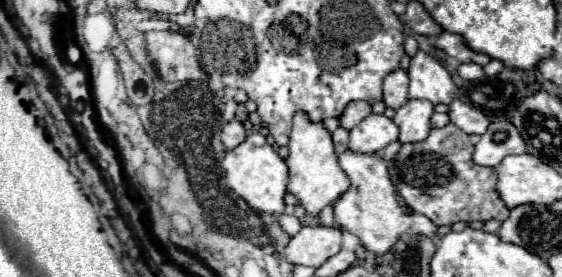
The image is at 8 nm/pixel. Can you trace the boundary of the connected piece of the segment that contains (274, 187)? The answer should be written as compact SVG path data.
M260 132L250 134L240 146L226 152L222 166L226 172L226 184L234 190L236 196L244 198L252 210L268 214L284 212L284 196L288 194L286 186L290 182L290 170L286 160L268 144L266 136Z

